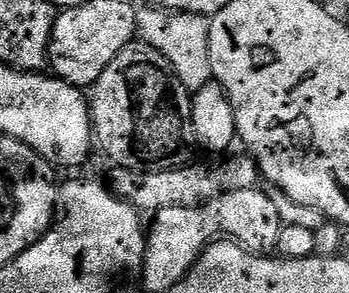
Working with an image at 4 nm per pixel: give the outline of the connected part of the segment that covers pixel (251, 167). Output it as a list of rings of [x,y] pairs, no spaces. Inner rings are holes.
[[[228,156],[226,159],[216,160],[219,161],[216,165],[188,163],[182,169],[153,171],[152,173],[129,171],[128,169],[115,167],[112,168],[109,188],[116,197],[120,197],[125,203],[132,205],[141,215],[154,215],[165,207],[204,205],[207,201],[212,201],[213,198],[220,197],[223,193],[245,191],[246,189],[256,188],[260,184],[259,166],[250,156],[242,156]]]

